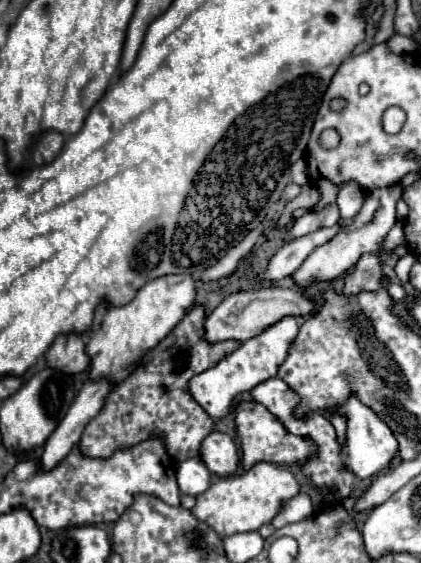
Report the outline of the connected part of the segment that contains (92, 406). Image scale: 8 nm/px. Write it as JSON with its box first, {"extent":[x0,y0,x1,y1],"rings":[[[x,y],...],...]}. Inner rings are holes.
{"extent":[40,382,110,470],"rings":[[[86,382],[84,384],[78,398],[70,406],[66,418],[58,424],[58,428],[46,440],[44,452],[40,456],[40,468],[42,470],[56,468],[70,454],[70,450],[80,442],[82,430],[86,428],[86,424],[104,406],[108,392],[110,392],[108,382],[94,382],[94,384]]]}

